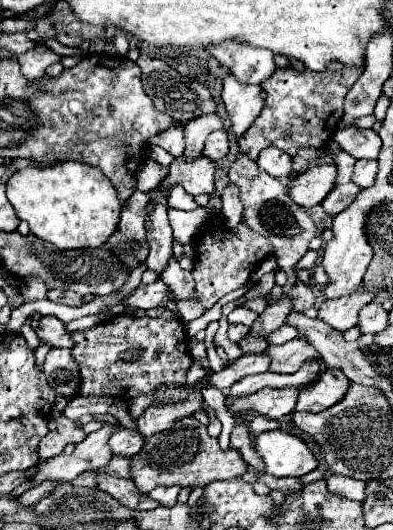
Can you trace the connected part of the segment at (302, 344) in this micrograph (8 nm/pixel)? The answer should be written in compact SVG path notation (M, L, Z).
M300 334L294 340L280 344L280 346L268 346L266 354L270 354L272 358L272 372L280 372L280 374L292 374L296 370L302 368L302 364L320 358L318 350L314 350L308 342L306 336Z

